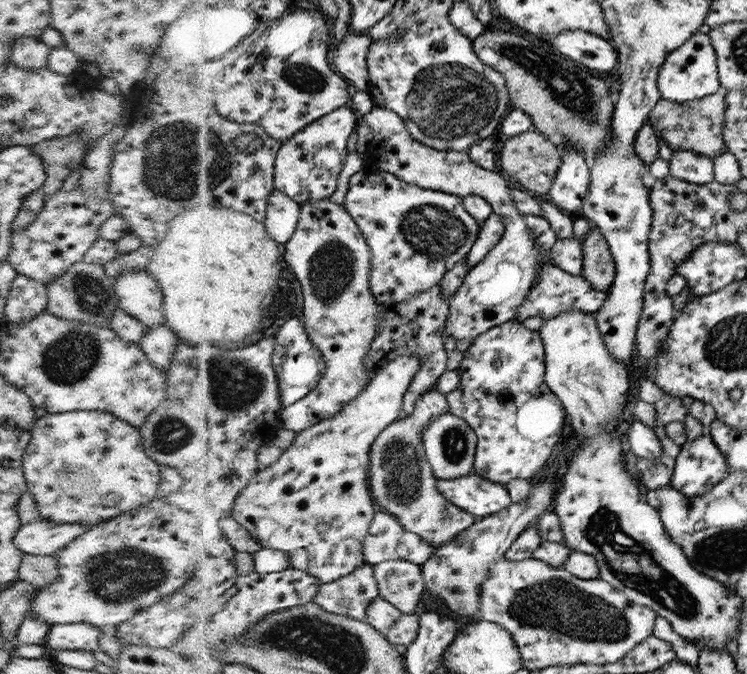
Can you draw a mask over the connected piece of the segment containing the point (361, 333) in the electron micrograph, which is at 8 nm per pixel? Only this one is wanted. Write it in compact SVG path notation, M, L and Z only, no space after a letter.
M329 199L302 204L302 214L298 230L285 246L285 260L289 270L301 281L305 296L305 325L312 342L324 353L328 370L320 384L299 400L282 411L284 428L302 432L321 424L324 420L342 413L362 393L373 384L374 378L366 368L366 359L372 351L374 341L385 324L384 304L374 294L371 282L373 275L373 248L362 232L361 225L353 217L346 205L330 202Z

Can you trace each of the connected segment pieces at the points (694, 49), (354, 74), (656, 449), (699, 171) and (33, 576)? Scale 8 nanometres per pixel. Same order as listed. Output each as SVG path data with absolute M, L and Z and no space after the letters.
M698 33L681 47L672 50L660 68L657 84L662 99L679 103L694 102L720 90L716 46L712 43L709 34Z
M350 29L338 49L337 66L348 79L354 81L357 90L368 90L372 81L369 52L374 43L370 34L357 34Z
M633 420L627 424L626 429L628 450L633 456L645 457L646 460L657 460L663 453L661 440L652 428L645 426L642 422Z
M677 150L669 161L669 174L678 180L706 184L715 177L713 159L693 150Z
M23 554L19 568L19 580L43 587L58 578L58 565L55 555Z

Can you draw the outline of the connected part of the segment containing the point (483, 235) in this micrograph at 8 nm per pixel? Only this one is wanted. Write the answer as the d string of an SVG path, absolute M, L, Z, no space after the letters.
M492 214L486 220L480 222L479 235L465 257L469 269L478 264L494 248L494 245L503 235L504 227L505 220L499 214Z

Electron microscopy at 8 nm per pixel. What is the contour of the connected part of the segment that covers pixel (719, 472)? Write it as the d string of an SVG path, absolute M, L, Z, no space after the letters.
M709 435L681 445L670 485L689 496L704 495L717 486L731 468L726 455Z

